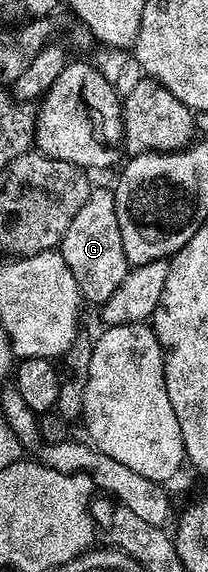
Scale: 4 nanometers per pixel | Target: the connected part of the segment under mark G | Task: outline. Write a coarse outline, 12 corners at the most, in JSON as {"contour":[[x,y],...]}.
{"contour":[[92,189],[61,253],[88,303],[106,304],[129,263],[115,195]]}

